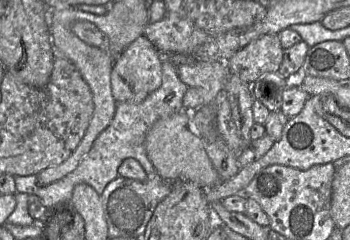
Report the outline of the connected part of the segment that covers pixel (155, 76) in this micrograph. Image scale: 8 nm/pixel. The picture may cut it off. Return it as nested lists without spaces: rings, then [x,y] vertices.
[[[145,36],[129,44],[116,58],[110,76],[112,94],[117,103],[140,103],[162,84],[164,56]]]

